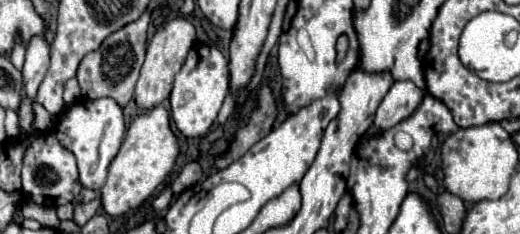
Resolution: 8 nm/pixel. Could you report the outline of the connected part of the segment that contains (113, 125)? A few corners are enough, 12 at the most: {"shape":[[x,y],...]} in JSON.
{"shape":[[82,99],[54,127],[80,183],[100,191],[126,133],[114,99]]}

